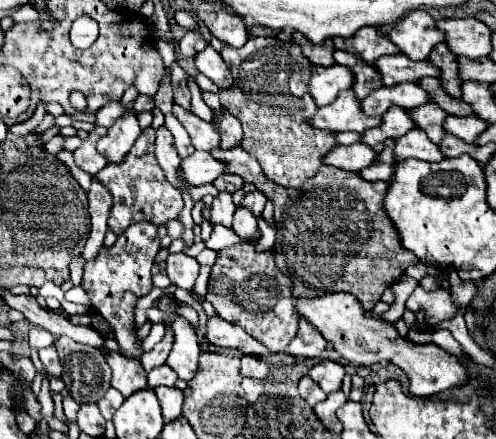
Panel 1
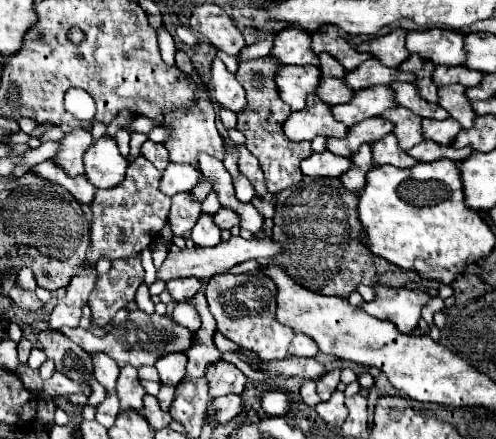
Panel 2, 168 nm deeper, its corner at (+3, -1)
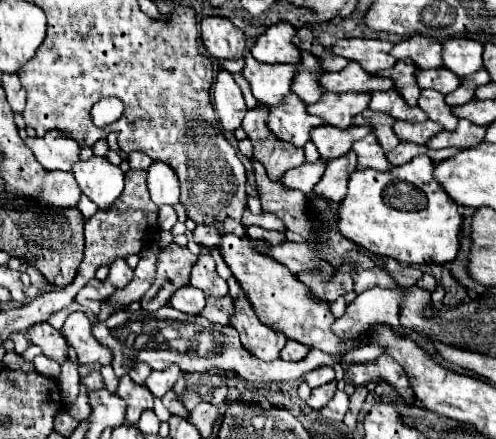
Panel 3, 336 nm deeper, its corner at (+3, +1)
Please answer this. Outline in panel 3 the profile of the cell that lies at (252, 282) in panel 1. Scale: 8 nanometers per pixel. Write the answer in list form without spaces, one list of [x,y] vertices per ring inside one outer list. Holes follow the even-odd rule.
[[[239,296],[235,300],[235,314],[231,318],[231,326],[239,332],[241,344],[245,350],[249,350],[253,356],[271,362],[279,358],[279,352],[283,350],[287,336],[281,332],[275,332],[267,328],[263,322],[259,322],[255,310],[251,308],[249,300],[245,296]]]

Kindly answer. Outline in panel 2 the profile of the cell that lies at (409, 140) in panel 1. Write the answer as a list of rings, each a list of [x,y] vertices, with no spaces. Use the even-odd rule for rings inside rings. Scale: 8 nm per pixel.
[[[387,134],[385,138],[381,138],[373,144],[373,162],[377,166],[391,164],[391,166],[399,166],[399,168],[409,168],[409,166],[417,164],[415,158],[409,158],[409,154],[399,148],[397,138],[393,134]]]

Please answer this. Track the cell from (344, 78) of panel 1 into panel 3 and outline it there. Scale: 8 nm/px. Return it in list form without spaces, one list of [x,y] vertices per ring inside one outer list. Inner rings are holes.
[[[245,54],[245,66],[241,70],[243,78],[249,82],[251,92],[259,104],[275,106],[289,94],[289,86],[295,76],[293,64],[261,64],[253,56]]]

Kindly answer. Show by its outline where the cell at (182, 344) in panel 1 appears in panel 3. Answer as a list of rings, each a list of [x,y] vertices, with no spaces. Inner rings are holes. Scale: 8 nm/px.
[[[169,366],[169,368],[165,368],[165,370],[161,370],[161,372],[151,372],[149,374],[149,378],[145,380],[145,386],[149,388],[149,392],[155,396],[155,398],[161,398],[167,390],[171,390],[173,388],[173,384],[177,382],[177,378],[181,376],[181,370],[179,370],[179,366]]]

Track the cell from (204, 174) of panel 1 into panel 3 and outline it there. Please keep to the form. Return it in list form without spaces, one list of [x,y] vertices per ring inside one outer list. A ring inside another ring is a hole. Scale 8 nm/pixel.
[[[153,162],[147,170],[147,188],[151,194],[151,200],[157,206],[163,204],[177,204],[179,202],[179,180],[171,166],[163,162]]]

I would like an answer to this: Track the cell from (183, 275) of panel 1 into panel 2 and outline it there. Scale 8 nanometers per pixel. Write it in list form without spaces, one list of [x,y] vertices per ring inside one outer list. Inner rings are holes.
[[[177,278],[167,284],[167,290],[175,302],[183,302],[183,300],[189,300],[191,296],[195,296],[199,286],[201,286],[201,282],[197,282],[197,278]]]

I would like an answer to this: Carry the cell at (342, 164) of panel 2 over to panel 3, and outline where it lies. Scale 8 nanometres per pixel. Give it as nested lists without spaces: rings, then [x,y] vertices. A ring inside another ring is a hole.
[[[319,160],[315,164],[301,164],[299,168],[293,168],[281,176],[281,184],[289,190],[301,190],[303,194],[311,194],[313,186],[319,182],[325,170],[325,160]]]

